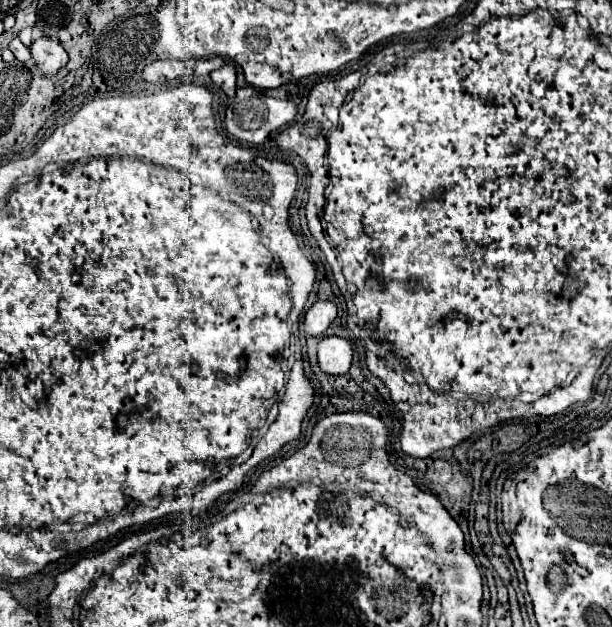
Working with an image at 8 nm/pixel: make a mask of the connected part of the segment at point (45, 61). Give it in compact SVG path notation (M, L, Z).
M41 35L31 43L31 55L39 71L47 77L55 75L63 65L67 65L67 53L57 37Z

